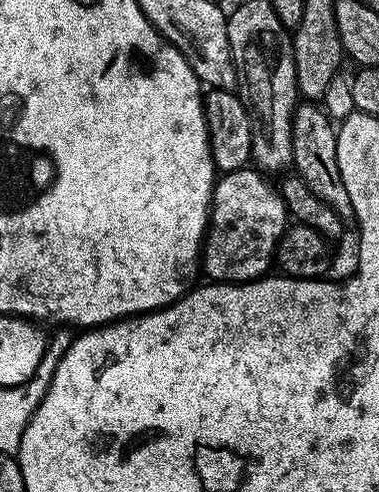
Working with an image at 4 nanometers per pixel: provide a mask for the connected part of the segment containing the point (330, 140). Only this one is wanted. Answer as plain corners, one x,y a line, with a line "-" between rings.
300,101
291,117
291,162
294,173
305,182
310,192
315,193
329,208
335,209
343,220
347,220
352,217
353,211
349,192
345,192
345,184
341,184
341,171
337,168
336,129
336,123
318,101

